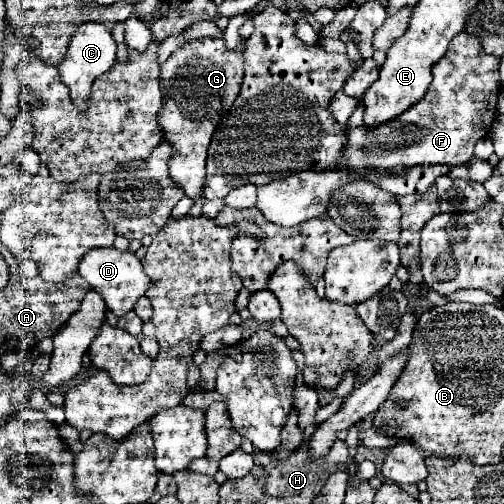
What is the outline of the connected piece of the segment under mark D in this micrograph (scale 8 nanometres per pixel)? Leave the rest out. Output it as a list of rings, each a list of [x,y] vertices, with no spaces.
[[[96,248],[90,250],[82,262],[80,262],[80,276],[102,296],[102,300],[106,302],[106,308],[110,312],[114,312],[118,318],[122,318],[124,314],[128,314],[136,300],[140,296],[144,296],[144,292],[148,290],[148,276],[144,274],[142,262],[136,258],[136,254],[132,252],[120,252],[116,248]]]

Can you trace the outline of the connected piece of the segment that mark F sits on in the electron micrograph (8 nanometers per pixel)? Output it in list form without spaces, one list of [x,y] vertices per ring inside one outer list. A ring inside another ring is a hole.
[[[460,32],[442,60],[434,64],[434,80],[426,96],[396,120],[376,128],[350,128],[346,160],[352,166],[372,166],[378,172],[404,172],[412,166],[460,166],[474,156],[474,144],[488,136],[498,102],[498,58],[484,54],[480,40]]]

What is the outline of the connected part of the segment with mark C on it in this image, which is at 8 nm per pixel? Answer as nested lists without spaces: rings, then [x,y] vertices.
[[[98,22],[80,24],[78,30],[76,30],[76,34],[72,36],[72,42],[68,46],[66,58],[58,66],[60,80],[70,90],[72,104],[76,104],[76,108],[80,112],[86,110],[86,104],[88,104],[88,98],[90,98],[90,88],[92,88],[94,80],[98,76],[106,74],[112,68],[114,60],[116,60],[116,42],[114,42],[112,34],[106,30],[106,26],[98,24]]]

